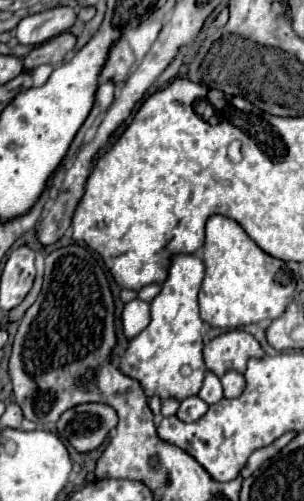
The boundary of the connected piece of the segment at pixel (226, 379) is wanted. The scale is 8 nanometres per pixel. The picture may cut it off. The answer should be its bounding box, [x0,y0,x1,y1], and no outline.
[220,370,246,398]

